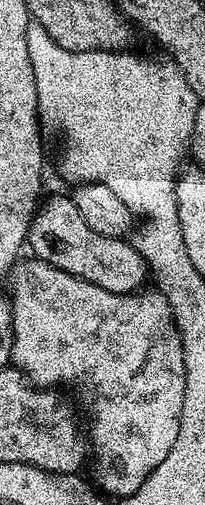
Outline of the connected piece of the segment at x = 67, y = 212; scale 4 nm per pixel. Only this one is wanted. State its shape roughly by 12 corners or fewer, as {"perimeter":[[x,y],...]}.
{"perimeter":[[73,197],[30,220],[33,257],[104,292],[148,282],[133,241],[100,236]]}

